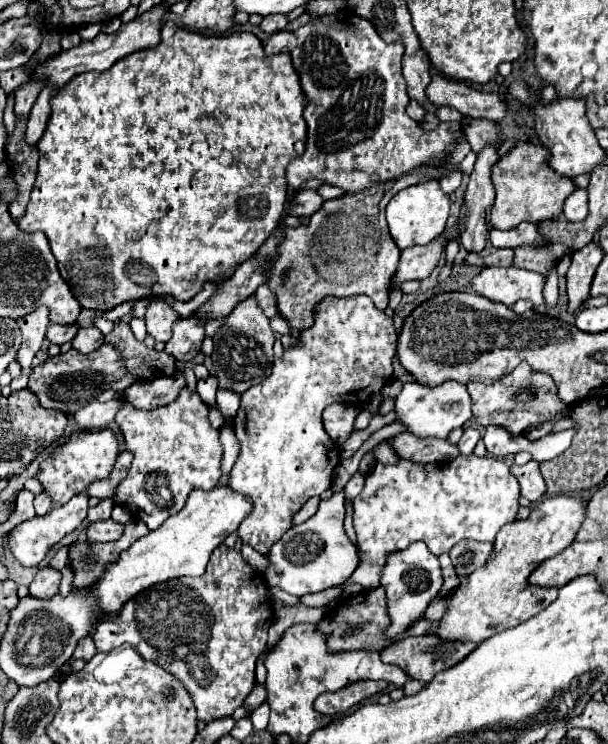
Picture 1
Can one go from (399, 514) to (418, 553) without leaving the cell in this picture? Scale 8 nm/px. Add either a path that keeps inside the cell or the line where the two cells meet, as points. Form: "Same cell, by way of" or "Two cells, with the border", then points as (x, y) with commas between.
Two cells, with the border (382, 569), (384, 568), (386, 556), (390, 552), (408, 549), (408, 546), (413, 541), (424, 541), (429, 551), (434, 556), (438, 556)

